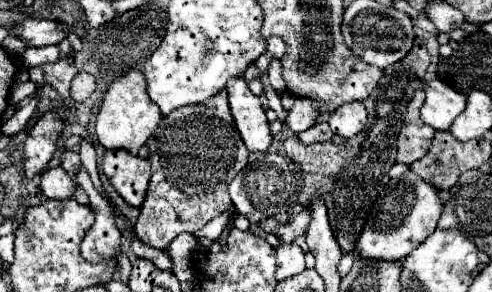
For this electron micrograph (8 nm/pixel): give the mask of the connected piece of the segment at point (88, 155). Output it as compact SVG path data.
M80 140L80 152L78 152L78 154L80 154L82 166L84 166L86 172L90 174L90 178L92 178L96 190L104 194L102 184L100 184L100 178L98 178L98 170L96 170L96 152L94 152L94 146L92 146L90 142L86 142L86 140Z

